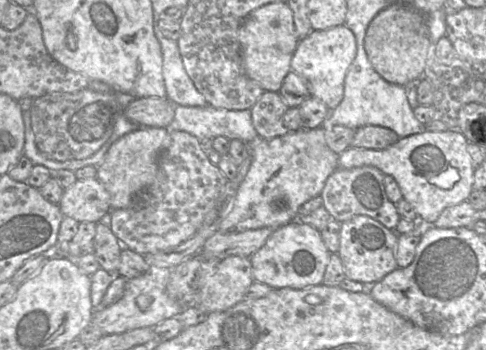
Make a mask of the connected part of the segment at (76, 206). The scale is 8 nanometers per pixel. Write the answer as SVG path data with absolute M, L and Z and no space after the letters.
M97 177L77 180L64 189L58 205L64 216L79 223L98 223L105 214L111 213L110 195Z

